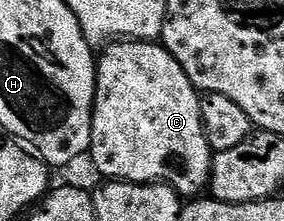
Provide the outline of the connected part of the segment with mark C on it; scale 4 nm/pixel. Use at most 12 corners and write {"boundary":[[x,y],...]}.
{"boundary":[[155,40],[98,55],[89,159],[202,195],[200,91]]}

